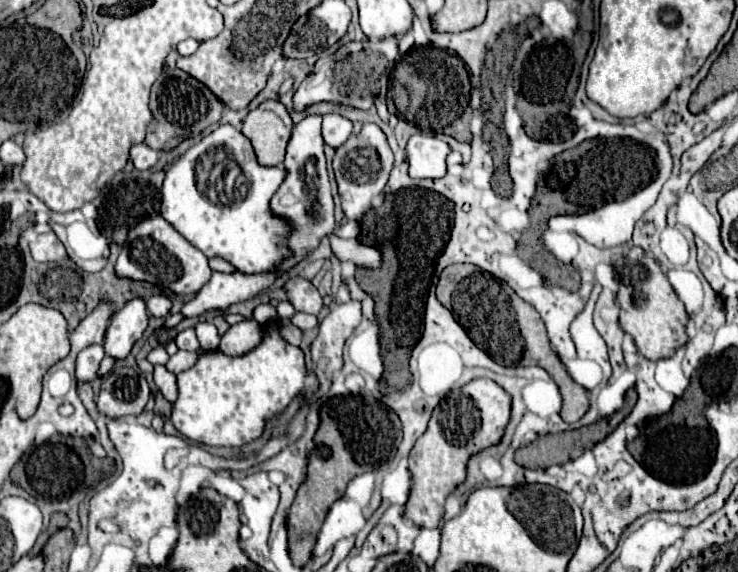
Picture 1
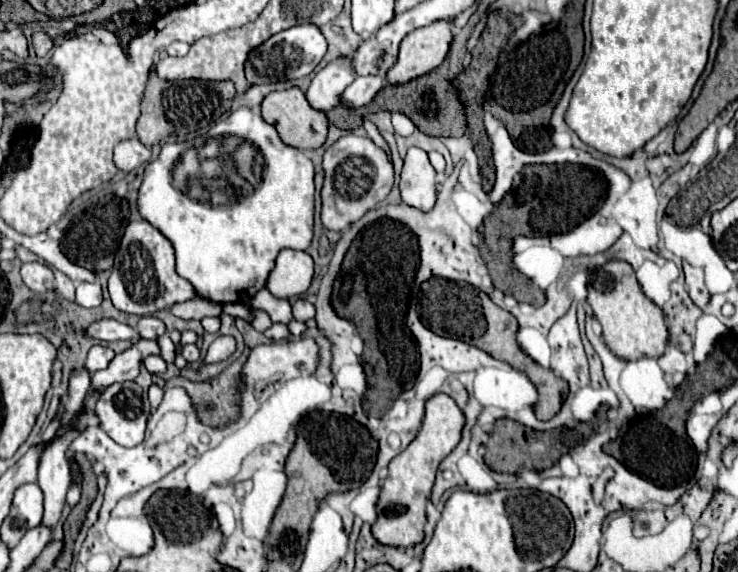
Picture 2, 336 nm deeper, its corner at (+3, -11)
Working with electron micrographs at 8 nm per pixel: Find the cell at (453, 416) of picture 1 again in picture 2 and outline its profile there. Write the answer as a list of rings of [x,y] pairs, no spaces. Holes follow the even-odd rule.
[[[440,393],[426,401],[424,421],[416,439],[388,465],[388,477],[380,489],[380,497],[376,503],[378,519],[372,525],[372,535],[378,543],[390,547],[412,547],[424,539],[426,501],[434,485],[436,469],[444,461],[444,457],[448,457],[450,451],[458,445],[462,427],[464,415],[452,397]]]

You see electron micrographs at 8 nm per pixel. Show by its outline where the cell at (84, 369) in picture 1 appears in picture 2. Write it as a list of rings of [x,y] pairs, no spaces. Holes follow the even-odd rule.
[[[94,345],[90,351],[88,351],[88,359],[86,359],[86,369],[90,373],[96,373],[104,367],[108,367],[108,363],[114,359],[114,351],[106,345]]]

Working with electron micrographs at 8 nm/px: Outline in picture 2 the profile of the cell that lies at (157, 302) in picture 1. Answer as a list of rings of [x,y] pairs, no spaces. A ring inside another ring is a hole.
[[[142,317],[136,331],[142,339],[158,339],[166,333],[166,325],[158,317]]]

